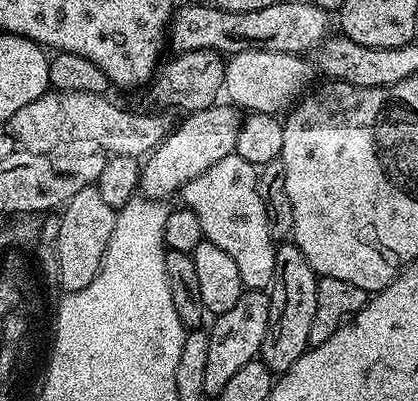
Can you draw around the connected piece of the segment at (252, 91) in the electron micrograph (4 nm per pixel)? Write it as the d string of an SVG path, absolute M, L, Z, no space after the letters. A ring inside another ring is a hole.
M251 50L230 55L225 66L224 95L228 103L246 113L284 113L310 87L308 84L313 80L313 68L305 60L308 59L301 54L267 50Z

